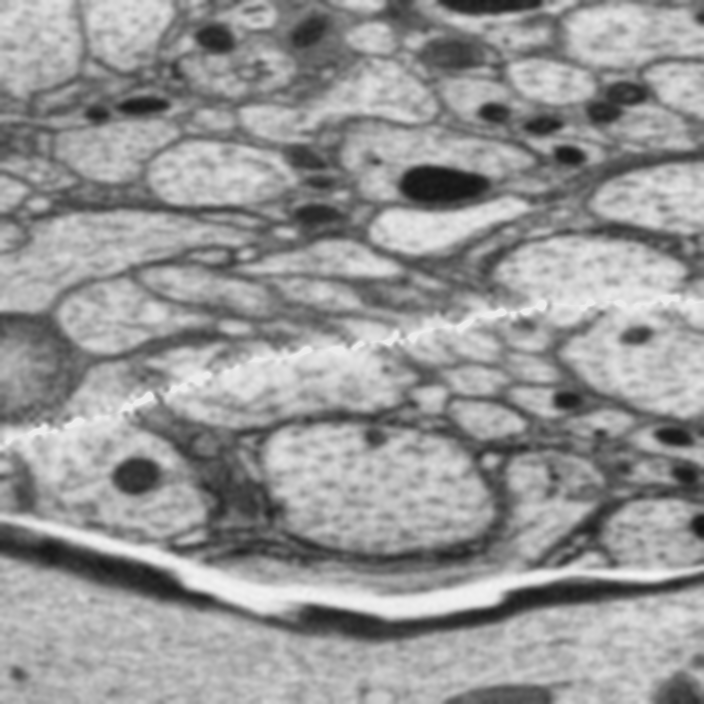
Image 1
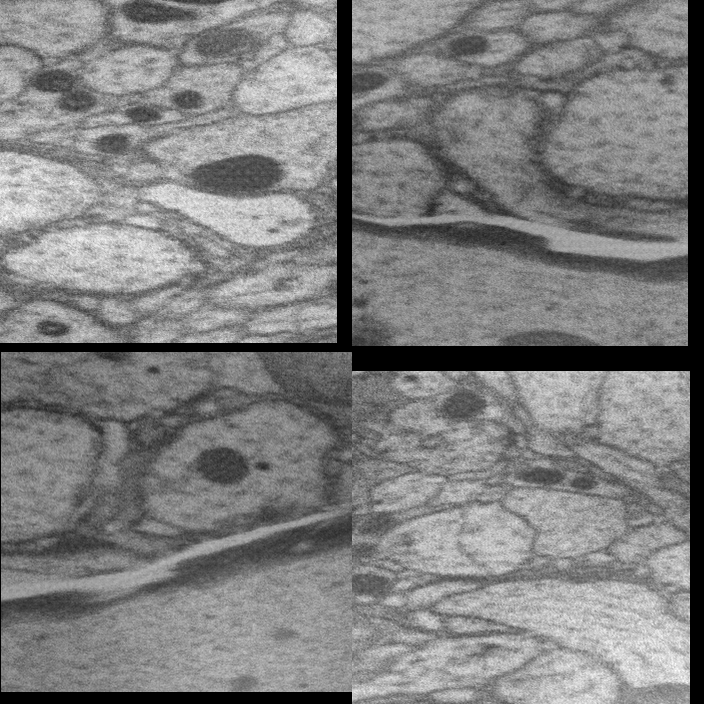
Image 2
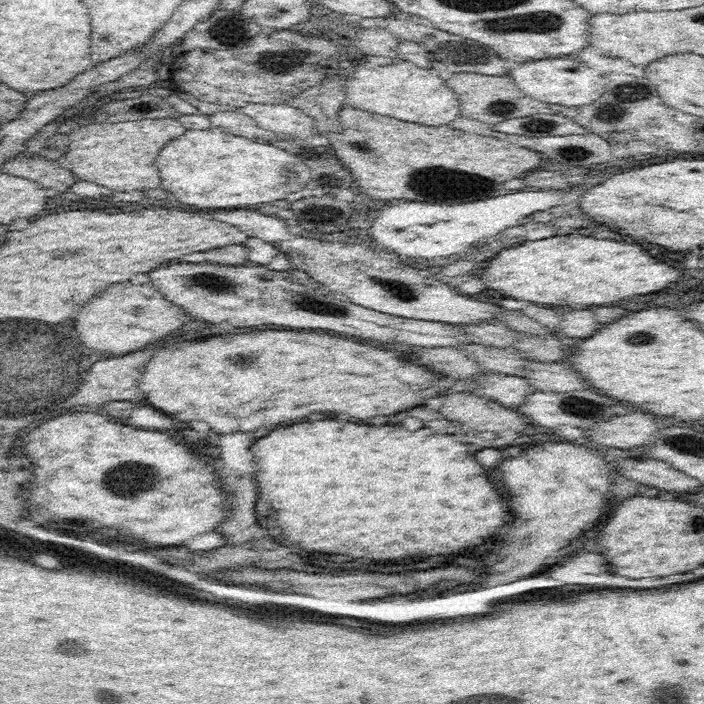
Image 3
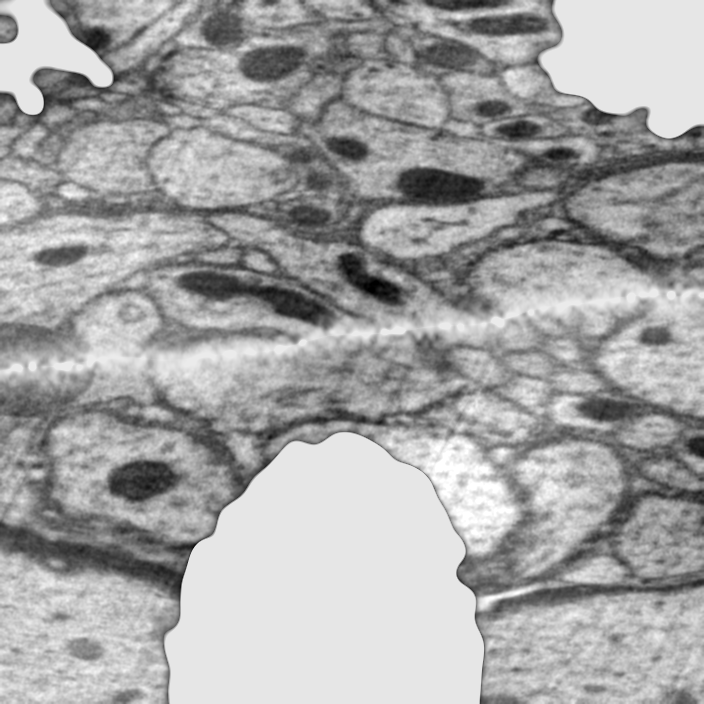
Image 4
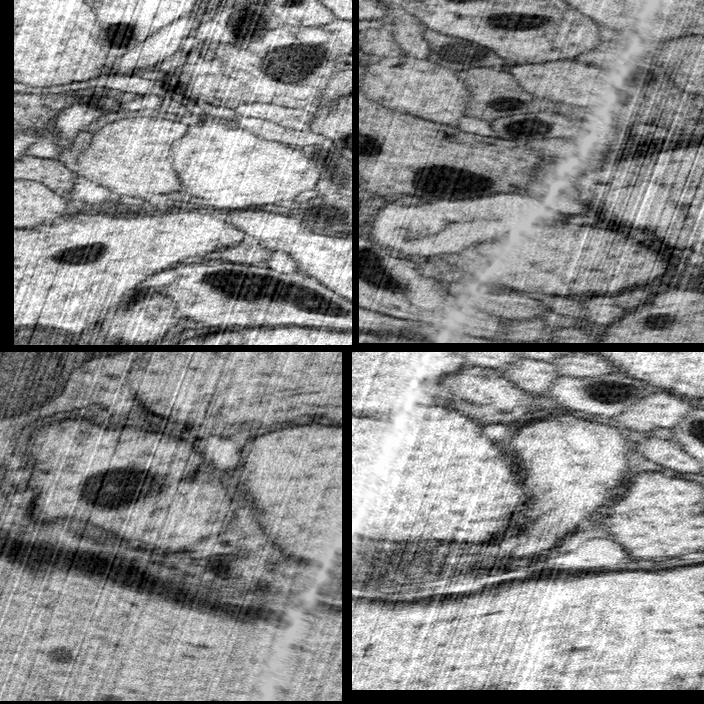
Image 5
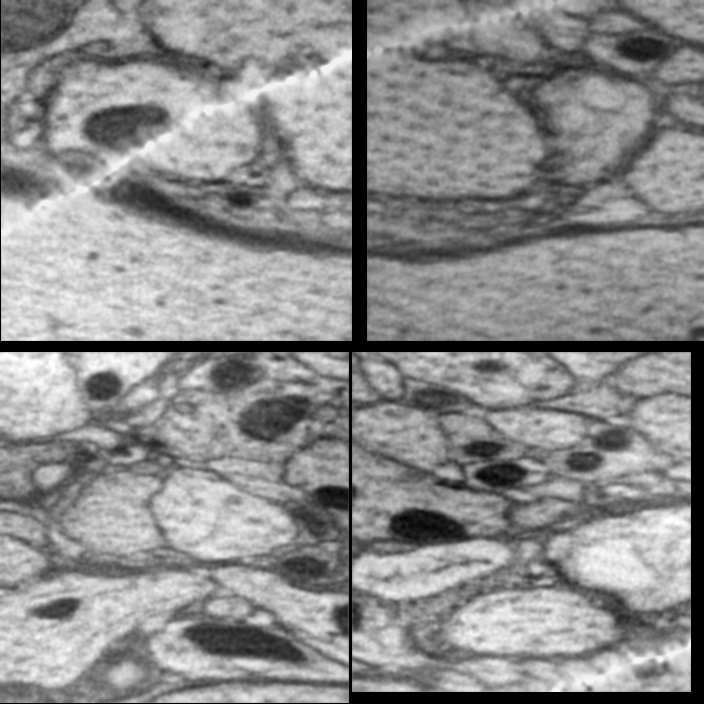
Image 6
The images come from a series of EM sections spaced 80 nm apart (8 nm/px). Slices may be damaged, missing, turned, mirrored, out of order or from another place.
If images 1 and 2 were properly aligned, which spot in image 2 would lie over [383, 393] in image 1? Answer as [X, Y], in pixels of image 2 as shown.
[662, 36]

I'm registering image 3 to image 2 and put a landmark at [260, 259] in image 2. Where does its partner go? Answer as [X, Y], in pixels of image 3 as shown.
[427, 269]

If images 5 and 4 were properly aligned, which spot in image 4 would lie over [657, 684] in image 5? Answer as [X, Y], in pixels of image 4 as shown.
[665, 703]

